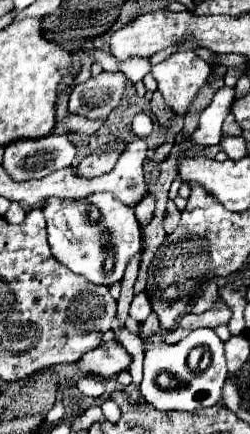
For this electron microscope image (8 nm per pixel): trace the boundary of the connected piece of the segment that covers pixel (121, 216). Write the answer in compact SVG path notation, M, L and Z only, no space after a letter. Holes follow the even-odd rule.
M93 193L83 199L49 199L43 207L43 213L47 219L51 255L73 273L91 279L91 283L95 285L111 287L113 283L119 283L123 279L127 261L141 247L141 235L137 231L139 223L133 215L133 209L121 203L111 193ZM89 205L99 207L101 211L99 223L89 221ZM109 251L113 253L113 271L103 269Z

